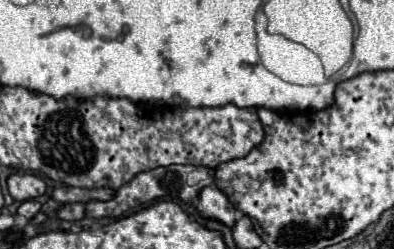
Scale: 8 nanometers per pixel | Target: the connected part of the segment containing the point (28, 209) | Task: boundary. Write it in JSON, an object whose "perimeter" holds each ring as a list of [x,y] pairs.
{"perimeter":[[[29,199],[29,201],[23,201],[23,203],[19,205],[17,213],[23,215],[23,217],[27,217],[27,219],[31,219],[39,209],[41,209],[41,203],[35,201],[35,199]]]}

